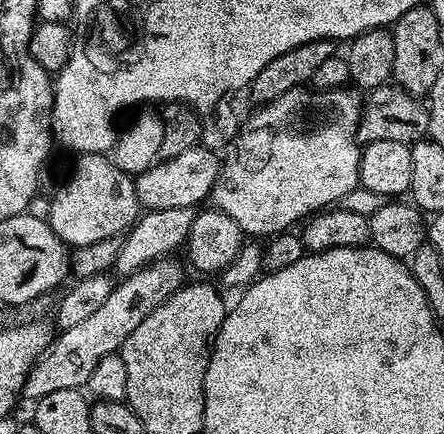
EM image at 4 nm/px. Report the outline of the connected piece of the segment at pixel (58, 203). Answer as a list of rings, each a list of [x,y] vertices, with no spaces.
[[[81,154],[75,159],[75,161],[76,163],[73,164],[72,171],[68,174],[68,179],[57,188],[56,195],[51,195],[48,209],[46,211],[48,227],[52,229],[55,234],[63,240],[63,242],[72,248],[88,244],[97,244],[98,241],[110,240],[111,238],[119,239],[121,235],[131,230],[132,226],[136,223],[137,218],[139,218],[142,213],[142,207],[138,200],[138,196],[136,195],[136,184],[133,175],[122,172],[112,163],[111,157],[105,156],[104,154]]]

